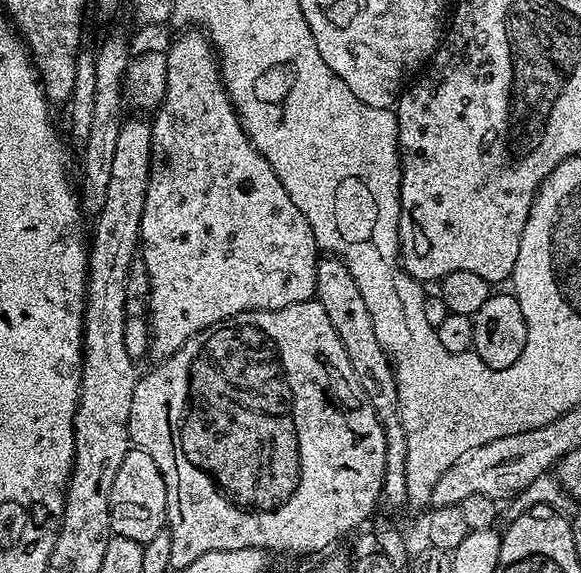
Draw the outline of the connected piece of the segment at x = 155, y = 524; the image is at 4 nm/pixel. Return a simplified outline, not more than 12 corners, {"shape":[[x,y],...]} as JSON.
{"shape":[[130,447],[109,499],[114,536],[147,544],[167,524],[155,458]]}

